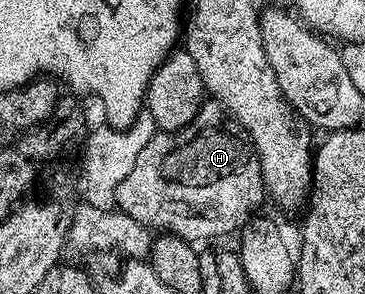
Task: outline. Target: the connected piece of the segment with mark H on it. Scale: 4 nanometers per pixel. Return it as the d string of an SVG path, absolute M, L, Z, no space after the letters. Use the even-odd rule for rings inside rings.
M213 100L203 101L197 116L182 130L157 132L140 151L139 162L133 165L132 172L120 183L113 201L123 214L132 216L141 226L154 232L175 234L177 238L191 244L199 244L205 238L222 238L242 229L250 218L263 208L262 201L267 201L268 187L262 179L262 165L249 137L241 133L233 134L222 123L224 111ZM146 162L162 162L162 170L154 170L151 174L142 174Z

